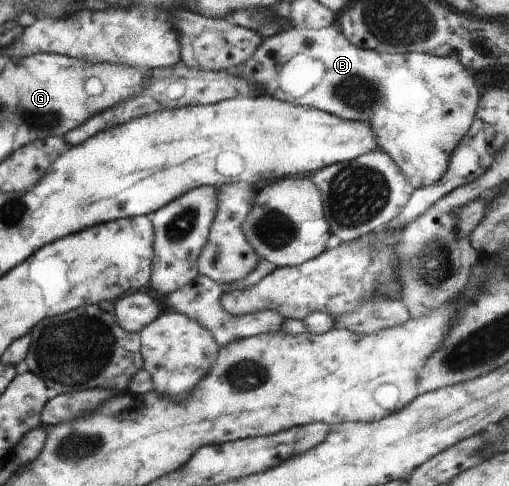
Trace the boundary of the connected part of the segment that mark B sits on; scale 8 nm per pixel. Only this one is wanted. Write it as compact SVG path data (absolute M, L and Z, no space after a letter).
M337 24L321 29L288 28L264 38L257 51L232 73L254 81L262 94L314 107L341 119L369 122L378 148L392 158L415 189L433 185L444 176L454 149L474 122L481 94L472 80L474 72L465 69L456 56L379 53L360 48L340 32Z

